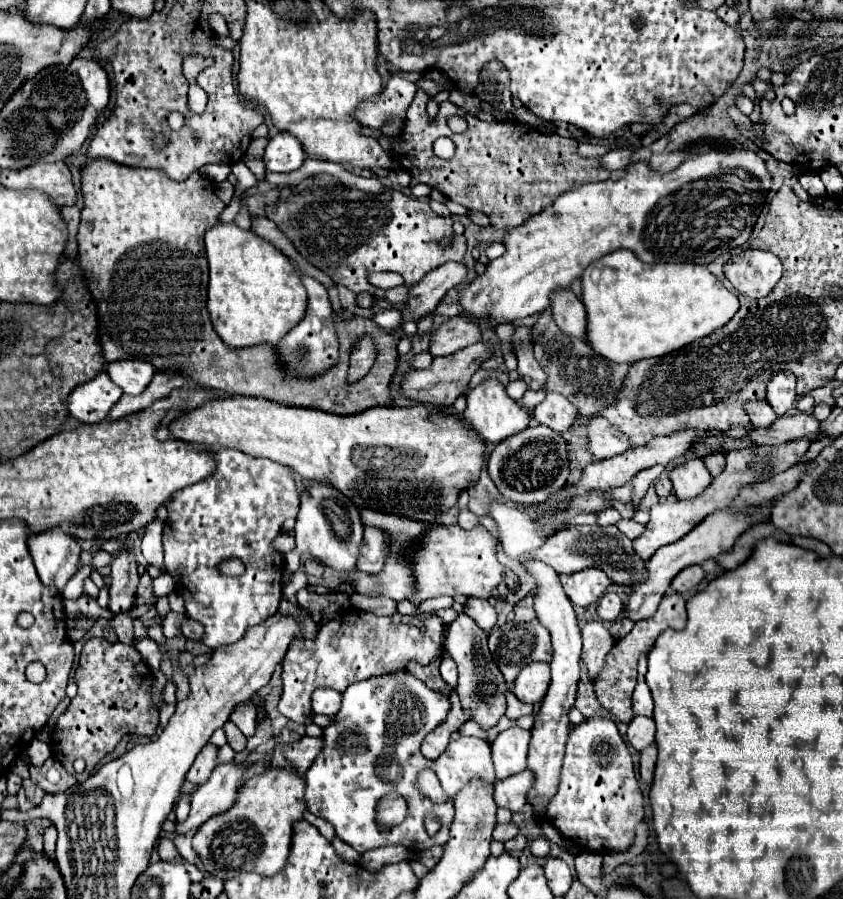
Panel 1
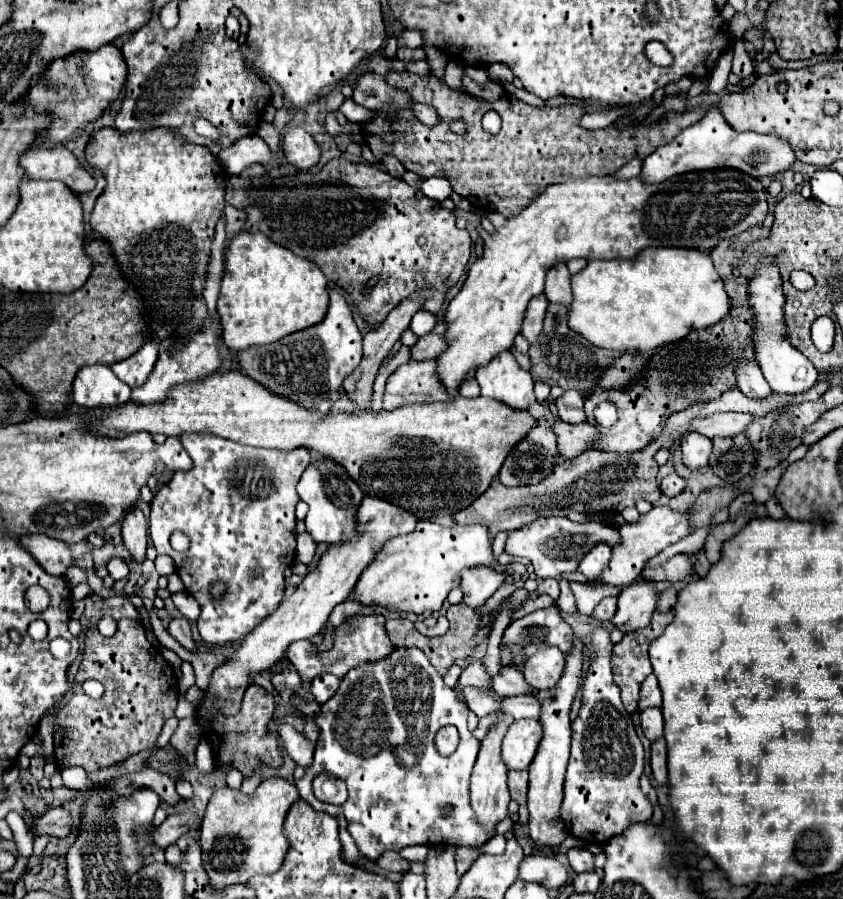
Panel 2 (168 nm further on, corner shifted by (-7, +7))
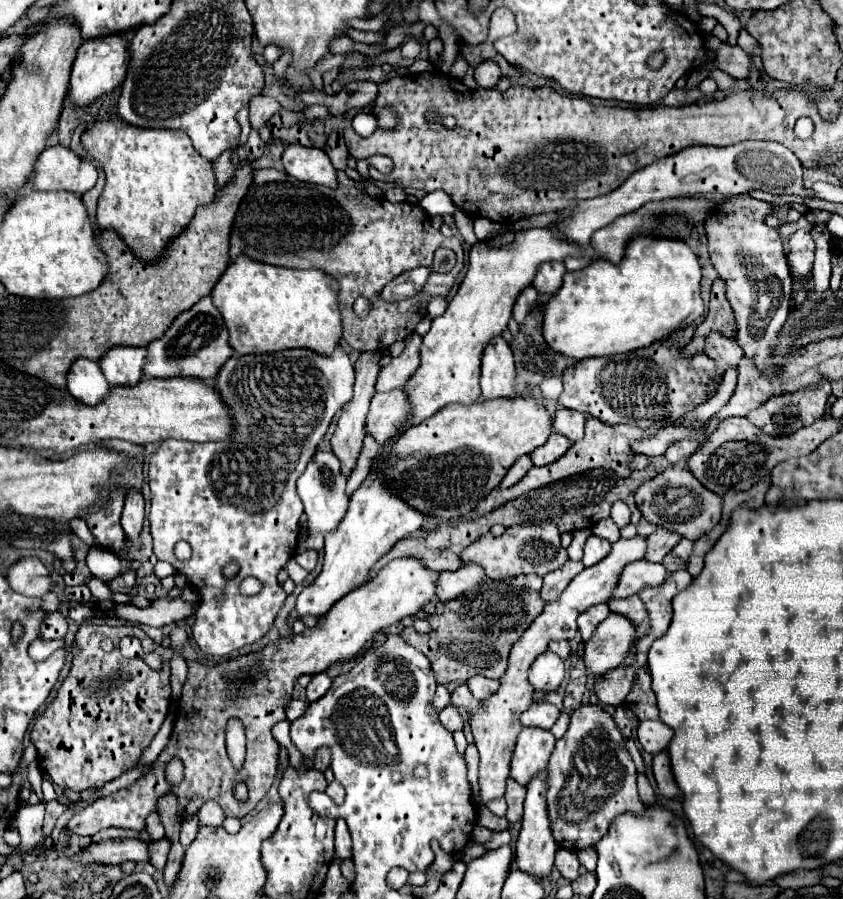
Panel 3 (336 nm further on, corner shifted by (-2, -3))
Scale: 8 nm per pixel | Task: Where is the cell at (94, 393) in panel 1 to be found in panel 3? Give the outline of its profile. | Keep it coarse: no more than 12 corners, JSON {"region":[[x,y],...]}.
{"region":[[75,360],[67,390],[83,404],[99,404],[109,392],[93,360]]}

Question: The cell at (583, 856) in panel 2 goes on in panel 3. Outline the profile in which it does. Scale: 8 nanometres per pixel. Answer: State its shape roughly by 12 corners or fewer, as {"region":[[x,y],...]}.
{"region":[[559,848],[555,866],[561,876],[579,876],[579,858],[575,852]]}

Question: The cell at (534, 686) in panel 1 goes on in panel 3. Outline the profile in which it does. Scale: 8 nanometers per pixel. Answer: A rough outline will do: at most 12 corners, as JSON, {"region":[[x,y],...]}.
{"region":[[543,652],[529,668],[535,690],[557,690],[565,664]]}

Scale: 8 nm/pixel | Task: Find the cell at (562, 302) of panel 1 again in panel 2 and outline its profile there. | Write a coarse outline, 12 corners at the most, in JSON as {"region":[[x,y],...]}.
{"region":[[566,264],[546,274],[544,296],[552,304],[570,306],[572,288]]}

